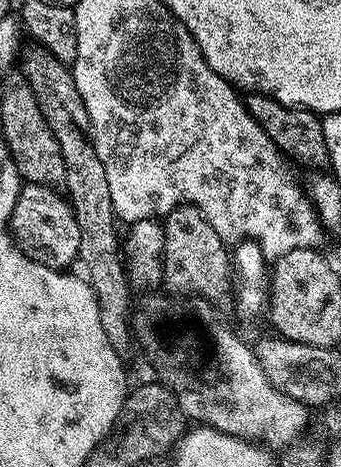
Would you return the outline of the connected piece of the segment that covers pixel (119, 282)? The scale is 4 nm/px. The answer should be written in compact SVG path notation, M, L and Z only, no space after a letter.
M30 44L30 47L27 45L21 51L20 73L26 77L28 84L32 84L36 104L40 104L40 112L44 112L48 128L52 128L52 136L56 136L56 144L60 144L60 156L64 156L64 194L70 199L76 224L80 224L78 262L86 269L84 277L94 290L100 308L100 324L104 324L108 344L112 344L119 355L125 355L130 342L132 346L132 283L120 249L120 222L112 208L112 196L108 196L104 164L100 164L100 156L96 156L96 148L90 141L90 125L88 112L84 112L84 100L80 100L71 69L56 60L56 56L52 56L52 52L43 46Z

